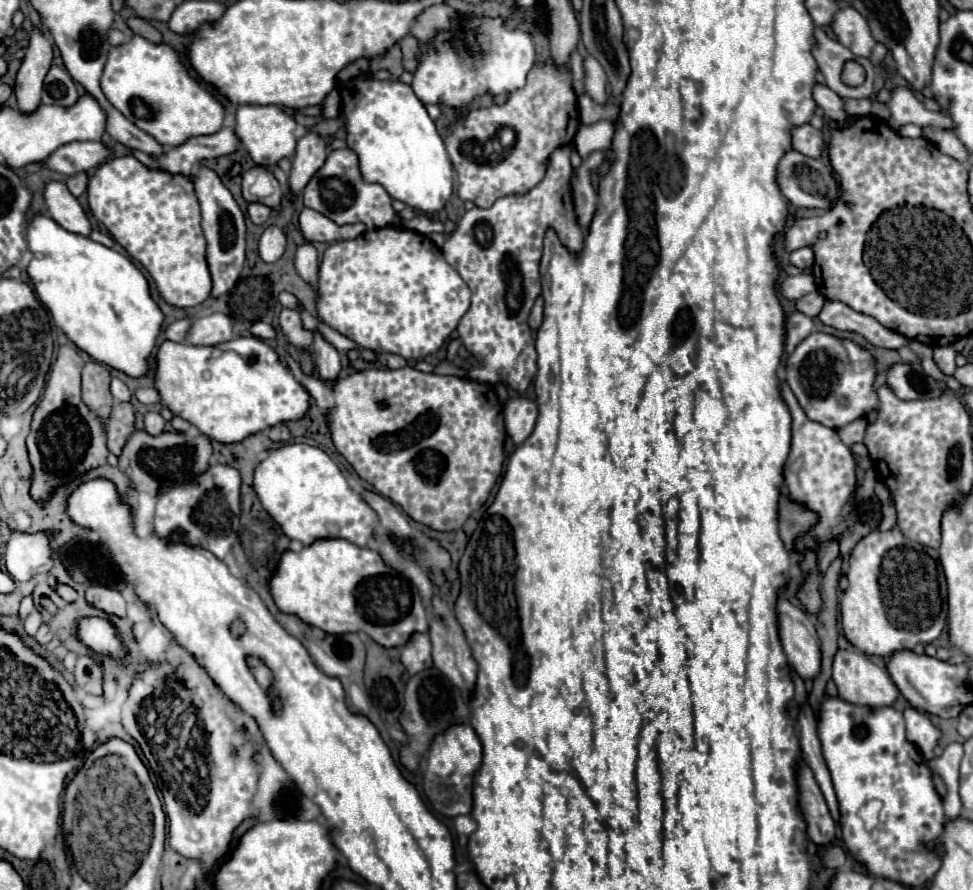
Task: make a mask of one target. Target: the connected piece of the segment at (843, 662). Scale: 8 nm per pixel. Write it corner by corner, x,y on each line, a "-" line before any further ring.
839,649
835,653
833,681
839,689
839,697
843,697
845,701
849,701
853,705
885,707
885,705
893,705
893,701
899,695
899,691
897,691
893,679
889,677
889,673
885,669
877,667
867,655
863,655
861,651
855,651
855,649

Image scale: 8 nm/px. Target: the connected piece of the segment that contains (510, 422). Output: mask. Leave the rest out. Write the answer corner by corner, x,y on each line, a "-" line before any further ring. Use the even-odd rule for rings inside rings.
511,397
505,403
505,427
513,445
523,443
537,423
537,403
525,397

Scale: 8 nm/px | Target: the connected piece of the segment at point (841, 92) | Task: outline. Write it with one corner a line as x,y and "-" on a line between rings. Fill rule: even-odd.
819,27
815,29
815,39
817,39
817,47
813,49
813,55
815,55
817,65
819,65
825,81
827,81
827,87
843,99
871,99
871,87
873,87
873,79
875,79
875,65
869,59
853,55
841,43
829,39
-
847,61
855,61
865,69
867,77
865,77
863,85
847,87
841,81
841,69

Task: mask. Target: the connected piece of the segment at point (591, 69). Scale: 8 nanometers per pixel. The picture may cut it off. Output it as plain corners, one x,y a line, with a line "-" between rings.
587,57
585,59
585,91
597,101
597,103
605,103
605,83
607,83
607,77
605,77
605,71
603,67
599,65
597,59
593,57

